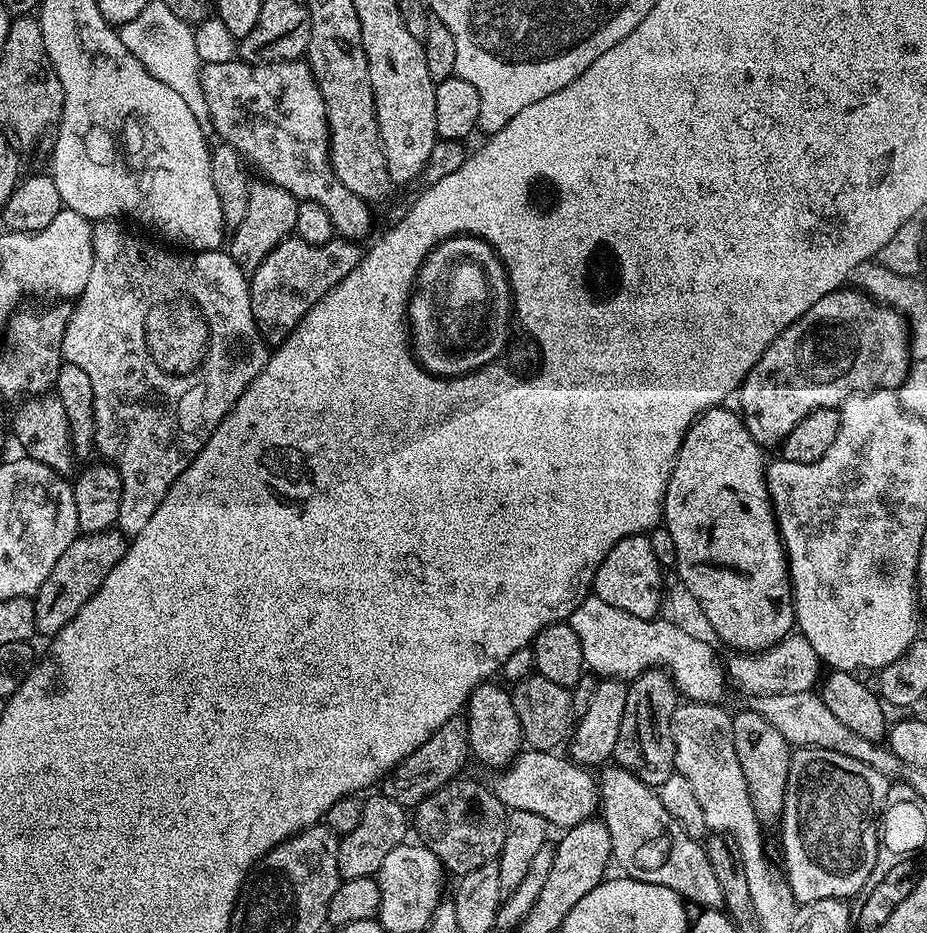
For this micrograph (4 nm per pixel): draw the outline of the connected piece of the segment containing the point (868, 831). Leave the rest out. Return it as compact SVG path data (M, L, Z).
M797 748L792 752L790 770L784 787L784 810L780 814L780 844L784 847L784 872L797 905L818 902L822 898L847 901L862 890L870 870L874 870L878 847L878 821L886 803L890 784L878 770L834 754L834 750Z

